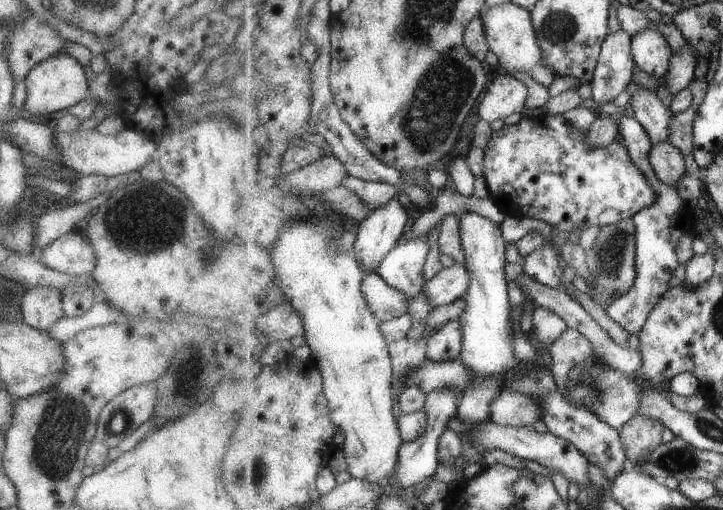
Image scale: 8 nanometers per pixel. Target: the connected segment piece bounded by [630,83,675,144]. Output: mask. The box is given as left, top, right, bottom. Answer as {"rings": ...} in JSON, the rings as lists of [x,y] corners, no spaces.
{"rings":[[[633,85],[632,99],[635,119],[647,130],[653,144],[671,142],[671,118],[675,113],[670,106],[664,106],[659,96],[651,89]]]}

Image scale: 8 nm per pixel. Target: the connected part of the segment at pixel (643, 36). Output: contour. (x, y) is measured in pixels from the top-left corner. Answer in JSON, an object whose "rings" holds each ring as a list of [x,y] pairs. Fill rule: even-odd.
{"rings":[[[643,26],[632,40],[632,51],[637,66],[655,76],[663,78],[670,69],[673,49],[666,35],[658,27]]]}

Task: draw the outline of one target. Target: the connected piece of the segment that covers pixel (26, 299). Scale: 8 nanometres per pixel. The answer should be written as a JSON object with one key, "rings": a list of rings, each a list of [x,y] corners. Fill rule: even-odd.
{"rings":[[[33,286],[21,296],[21,321],[38,331],[46,331],[64,316],[60,290],[51,286]]]}

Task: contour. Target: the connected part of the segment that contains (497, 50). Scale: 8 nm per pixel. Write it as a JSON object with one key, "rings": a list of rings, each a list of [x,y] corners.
{"rings":[[[511,1],[507,4],[491,6],[487,8],[487,12],[482,12],[478,16],[483,16],[485,20],[488,45],[505,71],[527,72],[534,81],[544,87],[551,86],[555,82],[559,74],[545,64],[545,54],[543,54],[542,46],[539,46],[538,34],[535,32],[530,9]]]}

